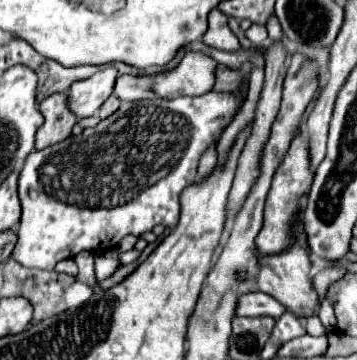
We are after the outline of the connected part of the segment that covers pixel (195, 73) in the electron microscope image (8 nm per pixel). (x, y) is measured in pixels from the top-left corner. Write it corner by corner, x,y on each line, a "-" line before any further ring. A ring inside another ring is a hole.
186,52
182,62
166,72
146,74
146,76
130,76
122,74
116,80
114,94
120,100
142,100
142,98
166,98
172,100
176,96
202,96
214,88
216,82
216,60
206,56
204,52

